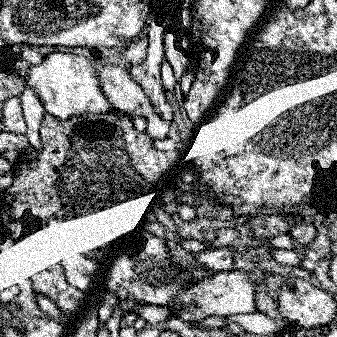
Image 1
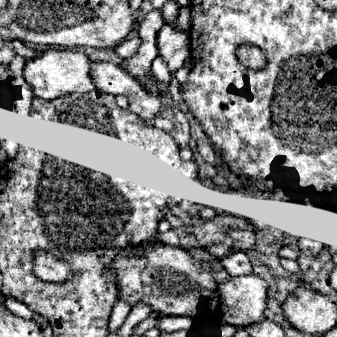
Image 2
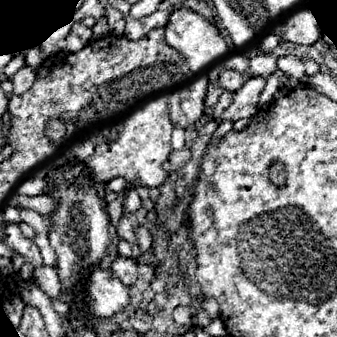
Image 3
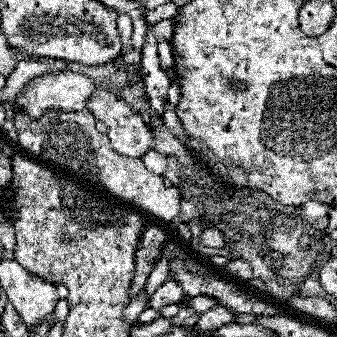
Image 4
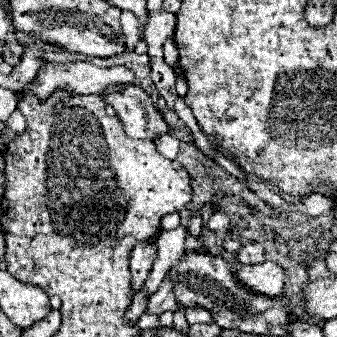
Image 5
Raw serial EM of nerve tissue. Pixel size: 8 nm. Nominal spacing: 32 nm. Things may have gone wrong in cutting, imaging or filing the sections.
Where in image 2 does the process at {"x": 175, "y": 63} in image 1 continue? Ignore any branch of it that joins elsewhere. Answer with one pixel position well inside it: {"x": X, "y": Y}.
{"x": 175, "y": 47}

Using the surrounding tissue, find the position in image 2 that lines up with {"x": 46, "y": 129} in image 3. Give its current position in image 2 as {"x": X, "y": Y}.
{"x": 44, "y": 276}

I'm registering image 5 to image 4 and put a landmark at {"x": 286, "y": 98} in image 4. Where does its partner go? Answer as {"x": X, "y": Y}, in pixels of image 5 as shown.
{"x": 291, "y": 90}

